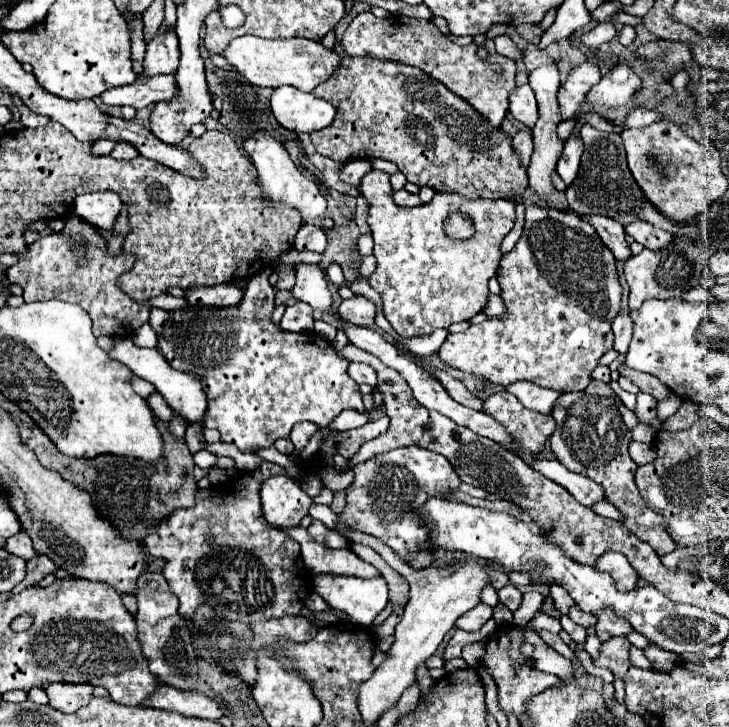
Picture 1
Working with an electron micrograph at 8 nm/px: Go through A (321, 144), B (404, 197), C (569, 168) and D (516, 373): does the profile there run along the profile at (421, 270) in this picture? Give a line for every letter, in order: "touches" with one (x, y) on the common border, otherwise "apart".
A: touches (469, 197)
B: touches (402, 205)
C: apart
D: touches (499, 265)

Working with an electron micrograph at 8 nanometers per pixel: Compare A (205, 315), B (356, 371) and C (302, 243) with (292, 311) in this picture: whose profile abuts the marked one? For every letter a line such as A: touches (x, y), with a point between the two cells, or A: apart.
A: touches (293, 332)
B: apart
C: apart

